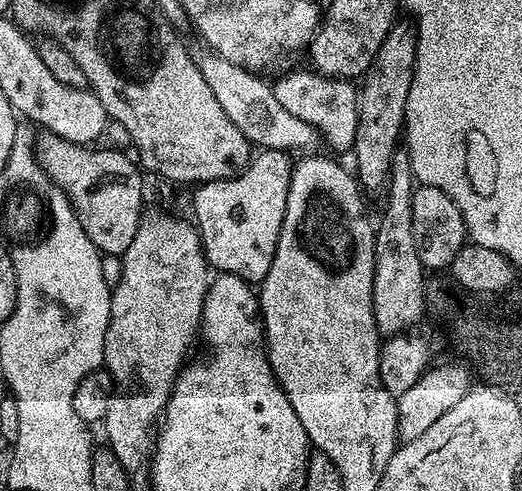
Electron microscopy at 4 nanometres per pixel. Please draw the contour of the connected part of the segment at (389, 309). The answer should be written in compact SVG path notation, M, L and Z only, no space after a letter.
M405 149L393 153L391 173L387 176L385 192L387 204L383 216L375 227L375 276L373 277L373 313L380 336L390 337L407 333L422 315L427 306L425 268L417 257L417 241L413 241L413 193L417 180L411 173L411 158Z

